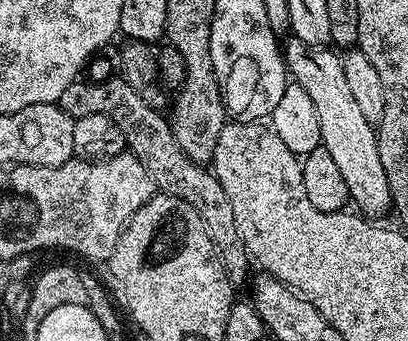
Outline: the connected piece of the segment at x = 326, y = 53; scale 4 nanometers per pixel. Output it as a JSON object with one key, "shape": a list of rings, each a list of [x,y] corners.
{"shape":[[[291,37],[289,41],[290,43],[285,43],[284,46],[284,57],[289,77],[300,88],[304,88],[304,92],[308,92],[308,96],[312,96],[312,104],[316,104],[316,116],[320,119],[321,146],[332,155],[332,160],[336,160],[336,169],[344,175],[344,184],[348,184],[350,202],[353,205],[358,205],[359,207],[355,207],[366,216],[382,214],[385,210],[389,211],[392,206],[390,185],[388,184],[388,176],[384,172],[384,164],[380,164],[376,126],[364,116],[364,111],[356,104],[356,99],[348,89],[341,57],[337,53],[334,55],[335,51],[326,46],[309,46],[296,37]]]}

